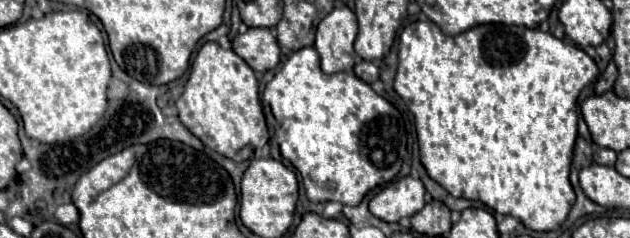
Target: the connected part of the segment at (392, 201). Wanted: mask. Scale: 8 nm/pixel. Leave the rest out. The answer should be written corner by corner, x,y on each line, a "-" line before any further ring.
405,176
389,182
369,200
373,216
385,222
399,222
403,216
413,216
425,206
423,182
415,176

